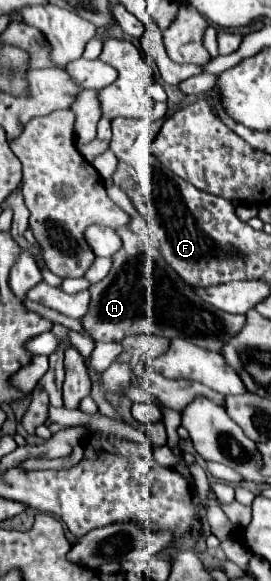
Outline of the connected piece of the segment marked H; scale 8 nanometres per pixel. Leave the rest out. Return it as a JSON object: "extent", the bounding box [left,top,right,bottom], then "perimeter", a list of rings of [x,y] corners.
{"extent":[79,226,247,350],"perimeter":[[[129,226],[117,230],[123,246],[113,254],[111,272],[91,286],[91,306],[79,320],[85,334],[95,342],[121,342],[129,334],[159,334],[165,338],[187,338],[207,350],[223,350],[223,346],[243,330],[247,316],[229,314],[203,302],[191,294],[191,286],[185,284],[171,266],[163,260],[159,250],[151,246],[139,246],[133,242]]]}

